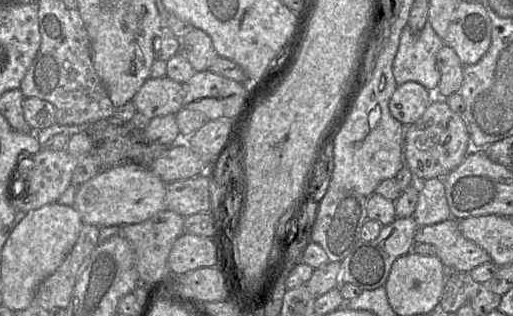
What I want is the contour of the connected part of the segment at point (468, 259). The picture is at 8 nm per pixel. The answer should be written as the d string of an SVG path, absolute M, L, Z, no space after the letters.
M453 217L441 223L418 227L414 241L432 245L435 256L450 271L469 273L479 265L491 262L482 248L461 234L458 220Z

